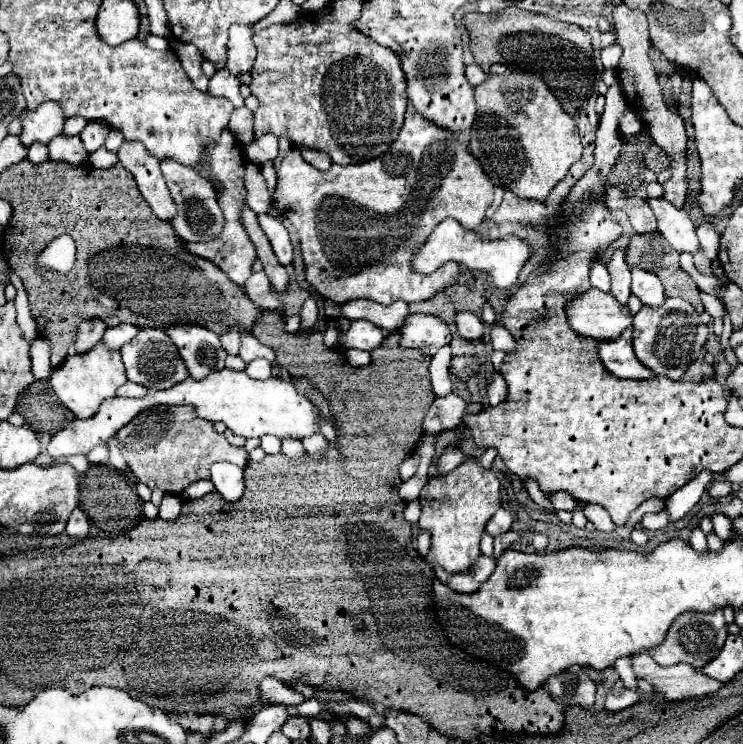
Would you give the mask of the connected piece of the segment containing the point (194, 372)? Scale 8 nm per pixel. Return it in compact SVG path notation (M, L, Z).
M200 325L168 327L168 337L178 347L180 357L192 379L202 379L212 371L224 369L226 351L220 345L220 335Z

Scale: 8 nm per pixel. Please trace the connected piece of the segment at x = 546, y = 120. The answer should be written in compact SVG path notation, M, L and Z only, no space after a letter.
M492 65L488 79L474 87L474 97L478 115L472 127L470 151L488 179L518 197L544 201L582 155L578 127L572 117L560 107L558 99L538 75L512 71L506 65Z

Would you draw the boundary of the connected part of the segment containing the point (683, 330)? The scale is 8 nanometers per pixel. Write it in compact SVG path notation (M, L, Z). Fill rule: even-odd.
M670 297L660 307L642 307L634 315L634 353L656 375L666 375L674 381L682 377L682 373L688 369L690 363L694 363L710 337L708 325L700 321L700 315L696 309L688 305L688 301Z

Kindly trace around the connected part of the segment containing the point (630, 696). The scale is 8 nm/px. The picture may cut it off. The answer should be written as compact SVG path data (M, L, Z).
M618 681L618 683L610 689L610 693L608 693L608 697L606 697L606 709L608 709L608 711L622 711L622 709L634 705L638 699L640 699L640 697L638 697L636 691L626 689L626 687L622 685L622 681Z

